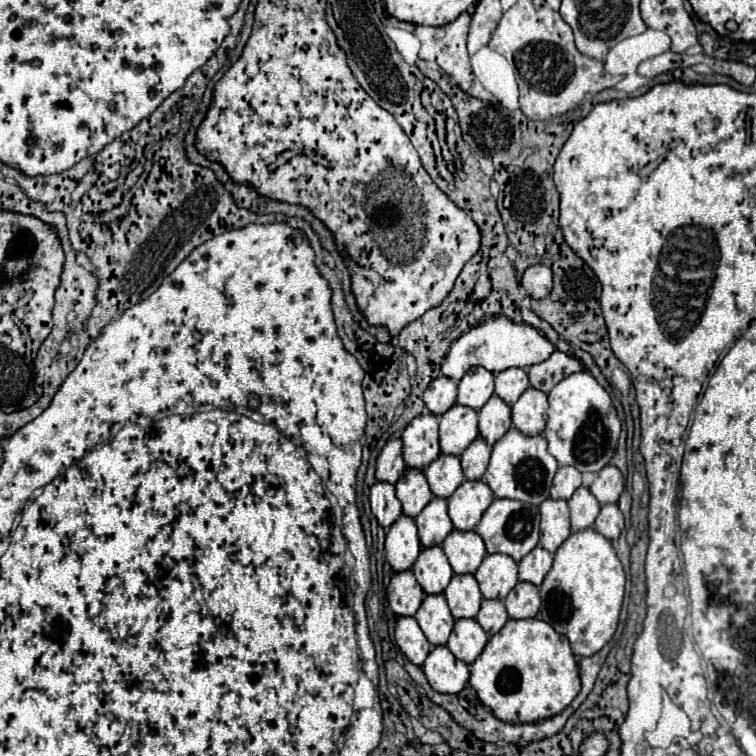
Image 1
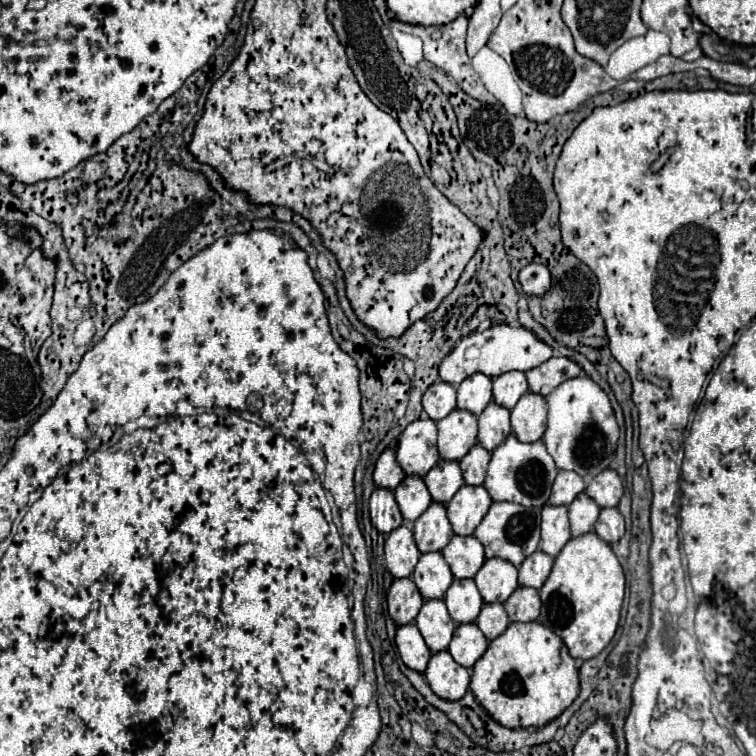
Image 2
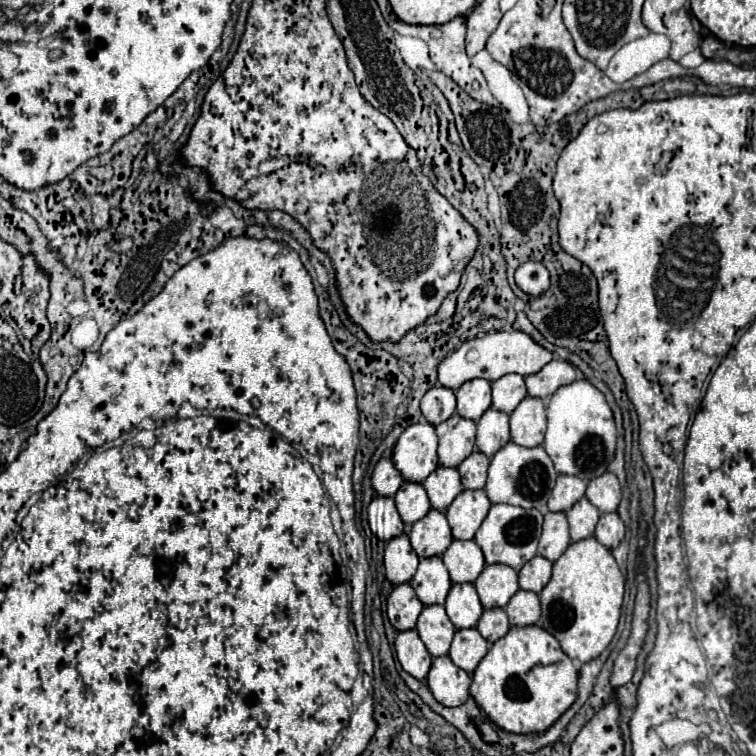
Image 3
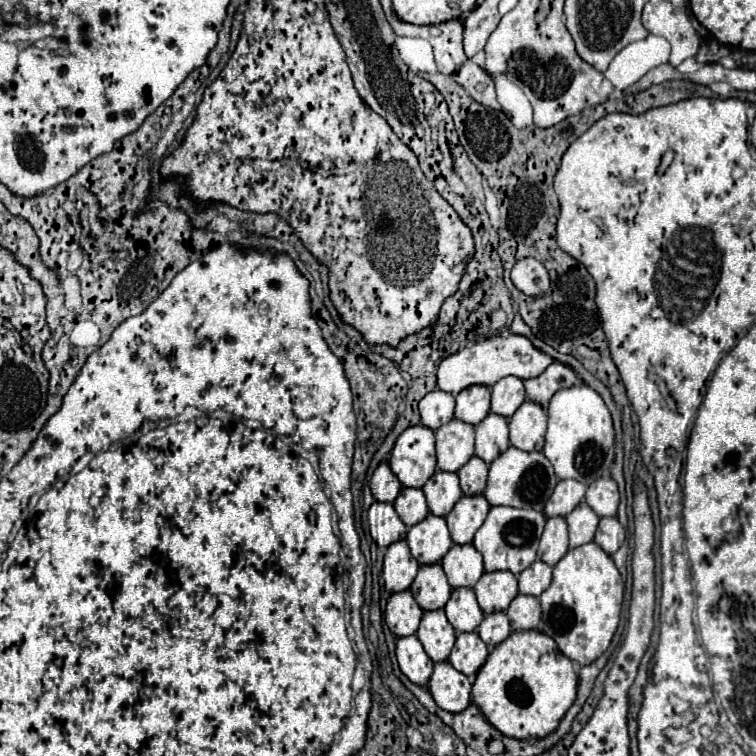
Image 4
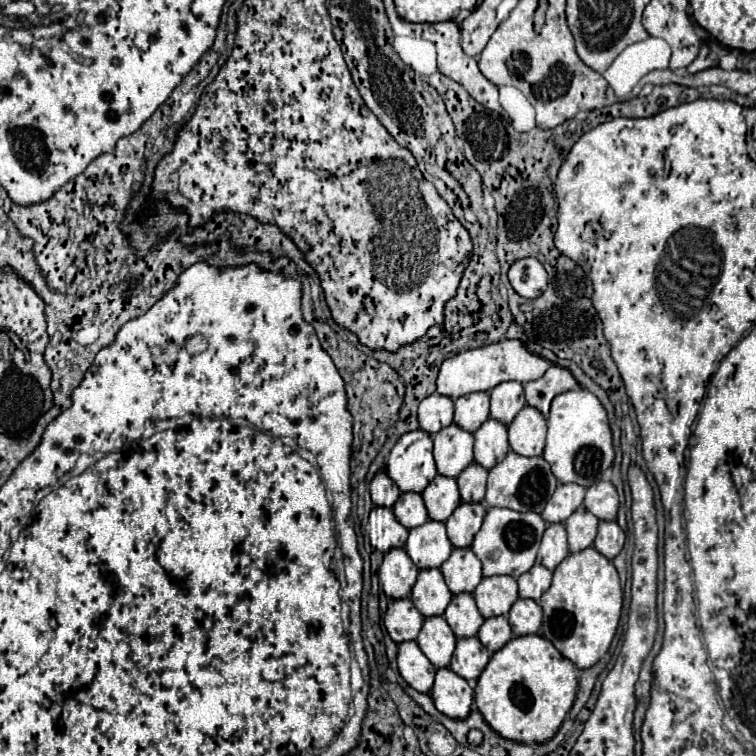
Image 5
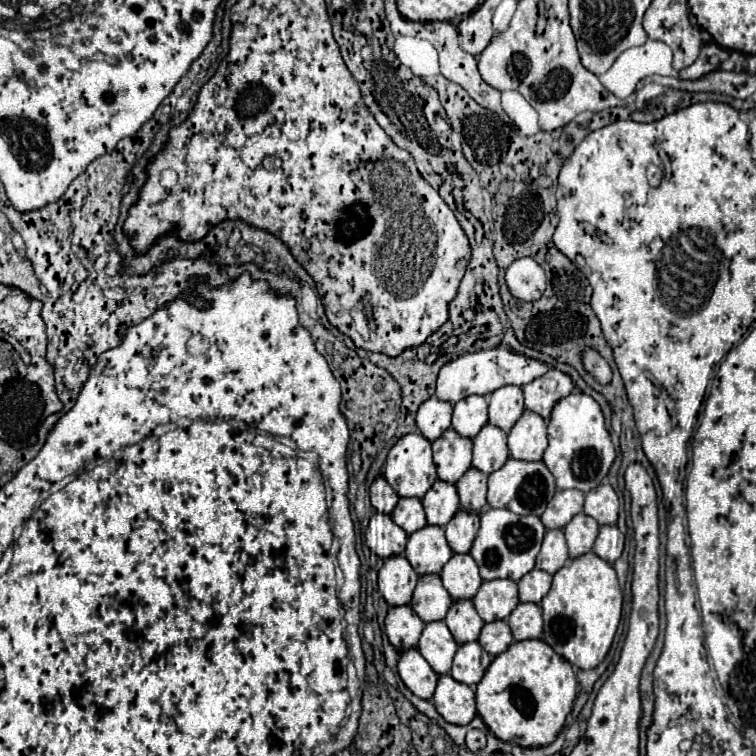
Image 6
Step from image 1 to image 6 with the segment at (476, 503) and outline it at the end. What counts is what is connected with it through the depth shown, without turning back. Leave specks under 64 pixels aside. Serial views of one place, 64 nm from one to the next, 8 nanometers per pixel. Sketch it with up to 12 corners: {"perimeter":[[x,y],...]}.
{"perimeter":[[458,510],[444,528],[452,552],[470,552],[480,514]]}

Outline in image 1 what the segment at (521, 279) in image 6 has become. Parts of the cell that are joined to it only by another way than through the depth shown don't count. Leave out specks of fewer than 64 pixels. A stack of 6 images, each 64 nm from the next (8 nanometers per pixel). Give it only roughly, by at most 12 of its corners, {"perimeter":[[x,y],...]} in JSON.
{"perimeter":[[530,266],[522,286],[530,298],[546,298],[552,290],[552,270]]}

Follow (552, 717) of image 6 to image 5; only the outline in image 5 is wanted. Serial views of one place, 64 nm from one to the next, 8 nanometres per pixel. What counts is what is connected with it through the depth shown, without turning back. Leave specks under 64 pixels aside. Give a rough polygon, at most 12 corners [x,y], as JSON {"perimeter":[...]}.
{"perimeter":[[538,634],[492,654],[474,704],[500,736],[550,740],[576,666]]}

